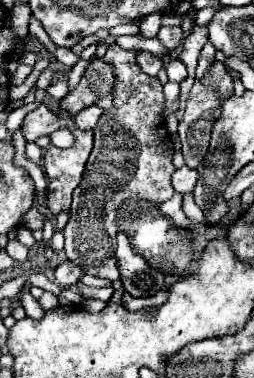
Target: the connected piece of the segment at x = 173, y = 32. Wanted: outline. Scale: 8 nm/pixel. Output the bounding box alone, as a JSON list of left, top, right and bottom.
[158,26,182,50]

